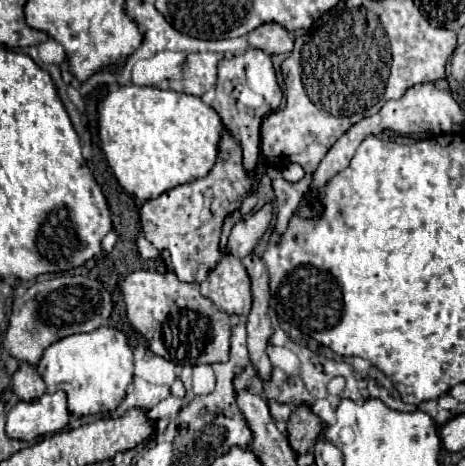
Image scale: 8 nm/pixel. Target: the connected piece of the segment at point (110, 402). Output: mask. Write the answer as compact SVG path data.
M104 326L88 334L74 334L54 342L46 348L36 368L46 382L46 392L64 390L70 414L88 416L118 408L126 396L128 384L132 382L134 358L126 336L120 330Z

